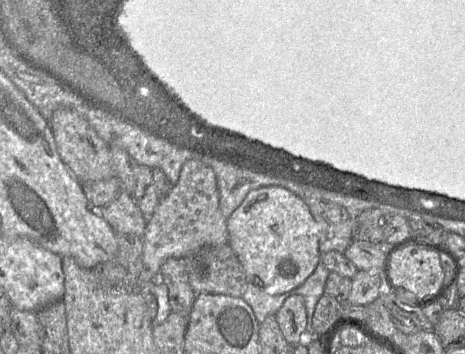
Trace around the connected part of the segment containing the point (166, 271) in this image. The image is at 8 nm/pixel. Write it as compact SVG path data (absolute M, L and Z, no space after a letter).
M166 259L160 267L159 279L168 288L171 312L190 316L197 294L189 283L183 259Z

